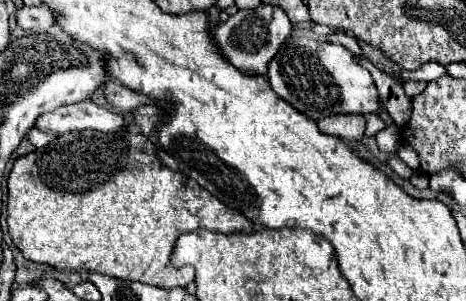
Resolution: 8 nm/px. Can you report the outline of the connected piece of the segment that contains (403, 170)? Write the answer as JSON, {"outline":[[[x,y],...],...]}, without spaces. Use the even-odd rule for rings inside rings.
{"outline":[[[393,156],[393,158],[389,160],[389,166],[391,166],[401,178],[411,178],[411,174],[413,174],[413,170],[411,170],[399,156]]]}

